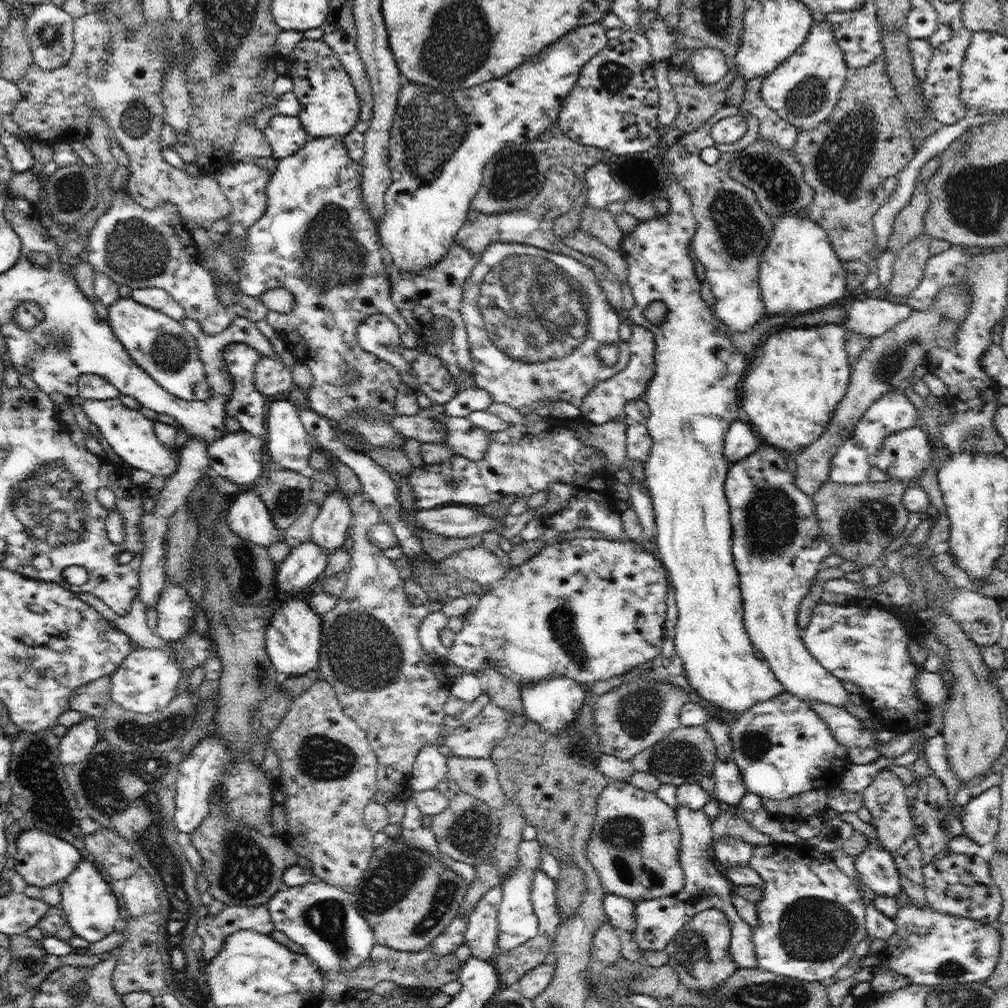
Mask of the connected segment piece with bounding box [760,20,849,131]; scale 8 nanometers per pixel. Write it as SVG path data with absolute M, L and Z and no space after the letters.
M826 20L813 23L804 43L763 79L761 98L776 115L792 123L799 131L814 129L834 111L847 79L848 67L831 24Z

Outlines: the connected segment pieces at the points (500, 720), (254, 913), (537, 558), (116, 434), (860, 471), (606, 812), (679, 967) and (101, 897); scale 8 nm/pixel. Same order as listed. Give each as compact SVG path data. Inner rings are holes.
M489 702L482 708L480 714L474 716L468 723L459 726L452 736L445 738L452 755L457 757L468 757L469 759L486 759L491 756L493 748L500 744L507 733L511 718L502 707Z
M224 905L215 916L199 918L195 932L203 940L203 949L200 951L202 959L210 962L222 950L226 938L242 930L270 935L275 927L267 905Z
M602 537L600 539L576 538L569 541L566 539L552 540L546 543L546 546L542 547L528 562L511 567L506 571L502 581L494 584L490 591L482 595L478 601L473 602L472 612L470 612L470 616L464 617L463 627L459 633L456 633L452 647L445 657L446 662L452 663L452 665L456 665L466 672L472 672L472 670L483 672L488 665L488 661L492 661L494 667L500 673L518 683L518 686L522 683L536 683L542 678L554 675L572 677L580 685L614 678L631 669L634 670L633 667L636 668L637 665L652 660L661 654L668 608L666 604L668 576L669 572L662 565L662 562L658 558L654 558L648 550L638 546L636 541L614 542L614 540L603 539Z
M118 397L106 400L86 398L81 404L82 410L92 423L98 426L100 438L108 442L114 453L120 456L128 467L146 470L152 476L170 478L178 468L179 454L174 453L156 437L154 422L138 409L124 406Z
M854 432L841 443L832 456L829 481L834 484L860 484L869 481L870 469L874 463L867 449L855 440Z
M610 779L597 799L597 814L593 832L586 844L588 860L599 874L605 891L636 901L670 897L684 887L684 870L679 862L681 833L675 808L662 802L655 793L635 788L627 780Z
M708 908L696 914L666 945L667 964L678 974L680 982L698 994L710 994L720 988L740 966L730 954L732 938L729 921L722 910Z
M82 859L76 869L64 881L60 881L59 888L62 894L60 905L68 925L76 936L89 943L98 942L115 930L120 921L118 902L107 876L94 863Z

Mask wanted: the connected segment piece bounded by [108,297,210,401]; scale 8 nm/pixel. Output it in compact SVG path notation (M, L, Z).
M120 297L108 310L109 326L132 360L166 392L182 400L203 401L210 397L210 387L203 363L199 360L193 337L176 321L131 297Z

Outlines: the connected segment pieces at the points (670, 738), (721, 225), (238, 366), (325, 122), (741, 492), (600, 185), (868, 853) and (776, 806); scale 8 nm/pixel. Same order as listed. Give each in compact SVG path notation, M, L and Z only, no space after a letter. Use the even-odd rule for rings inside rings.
M680 725L672 733L656 741L646 750L632 757L630 763L634 770L650 772L664 784L681 784L700 782L706 776L713 776L714 761L716 761L716 748L712 736L708 734L705 726Z
M734 105L718 109L702 127L685 133L676 144L668 146L666 159L670 161L668 170L674 172L678 183L690 194L690 210L696 219L696 234L691 244L696 258L705 266L706 281L714 296L715 314L733 332L747 332L767 316L759 285L760 253L774 233L774 221L760 208L756 194L728 174L734 153L758 139L759 120L754 114L748 116L746 134L735 143L717 143L712 138L712 126L736 113L740 113L740 108ZM708 146L720 151L716 164L708 165L700 157L701 150Z
M234 342L224 350L224 363L231 375L233 387L232 394L228 398L228 404L225 405L224 411L226 414L233 416L239 423L242 429L251 432L256 438L265 438L265 420L268 408L266 408L267 396L258 392L255 386L255 367L262 358L262 353L255 350L252 346L244 342Z
M302 40L285 58L288 60L286 74L292 79L292 92L300 102L298 118L309 136L345 137L350 133L359 119L360 102L350 75L330 45L322 40Z
M764 444L764 448L759 448L753 454L750 454L750 456L729 465L728 476L725 480L725 495L730 508L729 513L733 542L731 550L739 574L739 586L741 587L743 602L743 623L751 643L762 653L763 658L765 658L765 661L770 665L772 672L776 675L778 681L781 682L784 690L794 694L794 696L798 696L800 699L804 699L806 702L808 702L808 699L814 699L814 701L822 701L836 705L836 707L844 708L845 704L850 703L848 699L849 693L842 685L841 680L826 670L826 668L810 654L810 651L804 646L801 631L796 625L800 604L810 591L812 582L816 574L818 574L819 566L824 563L826 556L832 552L832 541L828 541L824 533L822 533L822 529L820 529L820 523L816 516L817 512L815 511L815 497L809 497L806 493L802 492L795 482L795 477L788 471L788 467L786 467L788 458L789 457L781 450Z
M598 163L586 171L587 204L604 209L614 201L623 200L624 189L610 174L604 163Z
M879 842L867 844L864 851L855 857L855 869L861 882L875 895L898 898L904 892L893 855Z
M806 792L786 800L762 798L762 808L773 815L782 813L784 815L810 816L816 814L818 808L826 809L826 802L820 804L818 796L814 792Z

